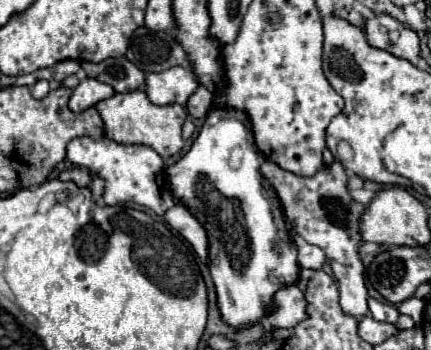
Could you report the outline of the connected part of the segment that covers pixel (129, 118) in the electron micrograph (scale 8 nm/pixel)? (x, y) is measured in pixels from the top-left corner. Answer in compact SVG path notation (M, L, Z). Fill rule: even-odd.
M136 89L136 91L130 91L130 93L116 93L114 97L100 101L96 105L96 109L104 119L106 137L116 141L116 143L148 145L158 155L162 155L162 159L168 159L168 157L176 155L184 145L184 141L182 141L182 123L188 117L186 109L182 105L158 107L148 99L144 89Z

